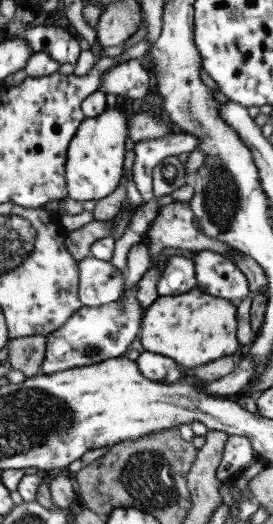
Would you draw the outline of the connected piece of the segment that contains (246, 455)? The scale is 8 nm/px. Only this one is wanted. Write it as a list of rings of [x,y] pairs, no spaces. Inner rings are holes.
[[[228,436],[223,447],[219,466],[215,469],[215,476],[220,482],[226,482],[232,477],[236,477],[255,458],[256,455],[251,448],[249,439],[242,436]]]

